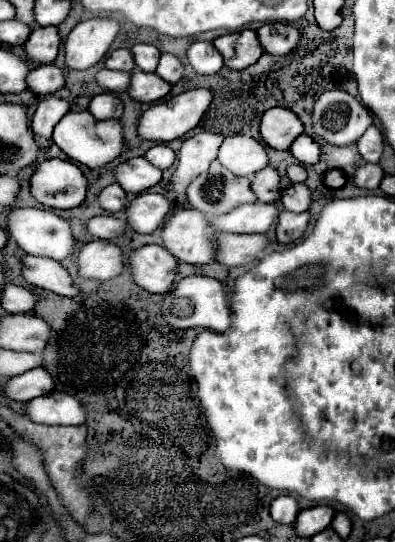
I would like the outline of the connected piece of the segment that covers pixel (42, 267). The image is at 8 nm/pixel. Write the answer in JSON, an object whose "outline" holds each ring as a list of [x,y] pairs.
{"outline":[[[24,256],[22,258],[22,276],[28,284],[56,292],[60,296],[78,296],[82,290],[70,282],[70,274],[66,268],[50,258]]]}

